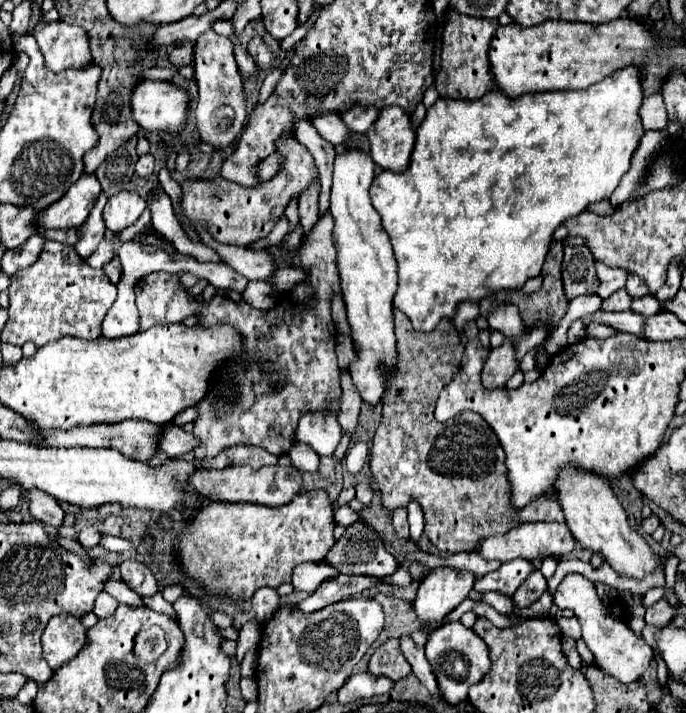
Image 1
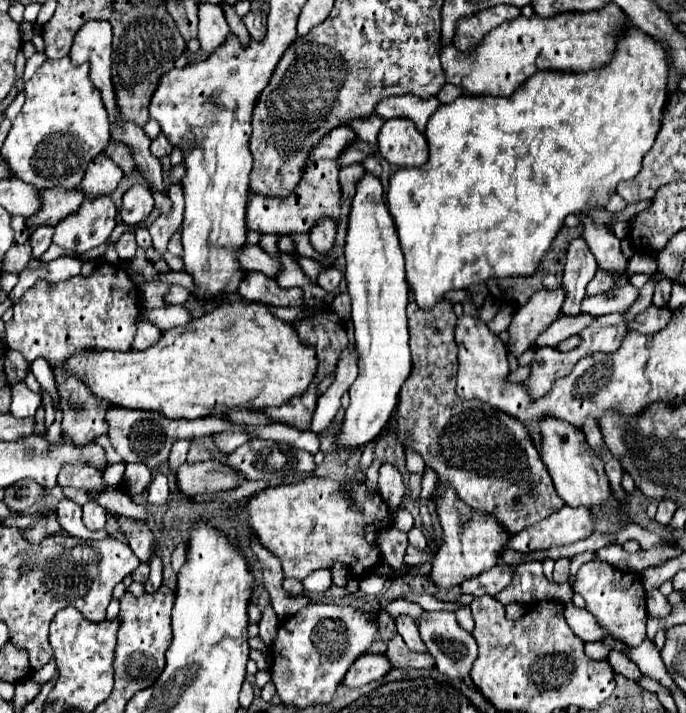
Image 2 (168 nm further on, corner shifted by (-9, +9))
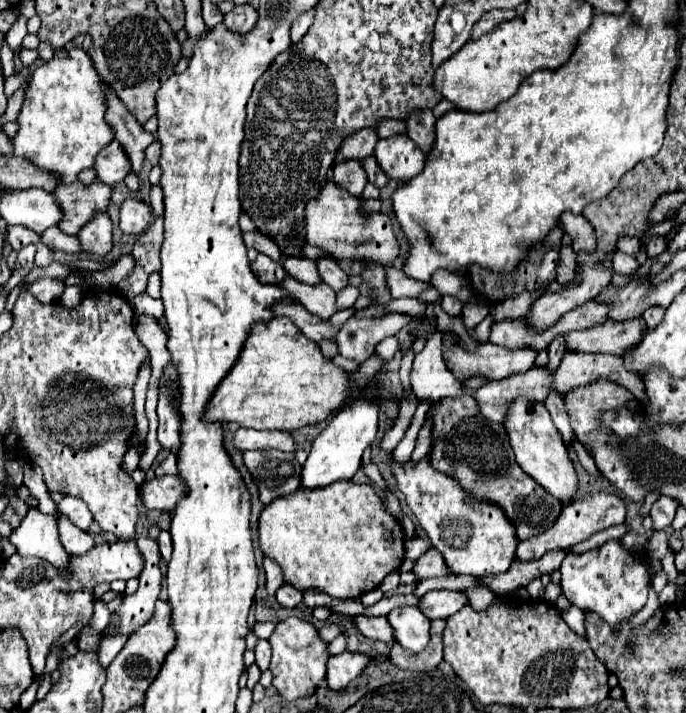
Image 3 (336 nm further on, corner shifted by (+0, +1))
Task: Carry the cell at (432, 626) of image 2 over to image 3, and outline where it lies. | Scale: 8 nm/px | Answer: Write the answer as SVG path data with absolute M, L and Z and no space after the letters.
M396 607L388 615L388 623L394 629L394 641L410 651L422 651L430 641L430 619L426 619L418 607Z

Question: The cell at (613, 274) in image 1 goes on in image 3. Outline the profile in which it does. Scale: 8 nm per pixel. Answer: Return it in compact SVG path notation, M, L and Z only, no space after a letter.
M570 211L562 213L560 223L564 225L564 231L572 237L572 247L576 253L580 251L594 251L596 247L596 235L590 223L582 219L582 215L572 215Z

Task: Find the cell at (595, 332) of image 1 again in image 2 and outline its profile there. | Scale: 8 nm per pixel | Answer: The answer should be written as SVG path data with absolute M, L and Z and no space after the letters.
M655 281L647 282L640 290L636 302L623 314L625 324L632 322L642 310L647 309L652 302Z

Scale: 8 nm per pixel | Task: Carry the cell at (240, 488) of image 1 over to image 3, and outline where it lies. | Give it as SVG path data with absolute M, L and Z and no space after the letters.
M162 475L140 485L142 505L146 509L160 509L172 511L176 501L186 493L186 485L176 475Z

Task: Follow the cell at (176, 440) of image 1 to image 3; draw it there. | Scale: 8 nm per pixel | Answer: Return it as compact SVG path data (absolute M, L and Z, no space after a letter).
M238 429L234 437L234 445L240 451L246 449L280 449L294 451L294 441L290 433L282 431L256 431L256 429Z

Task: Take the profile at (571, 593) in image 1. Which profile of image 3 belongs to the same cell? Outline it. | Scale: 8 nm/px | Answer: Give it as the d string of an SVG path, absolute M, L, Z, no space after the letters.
M608 541L588 553L568 553L558 571L562 573L560 587L566 599L578 609L602 615L602 619L606 619L612 627L618 627L622 619L630 617L634 611L640 611L646 605L650 589L646 555L628 551L620 541Z

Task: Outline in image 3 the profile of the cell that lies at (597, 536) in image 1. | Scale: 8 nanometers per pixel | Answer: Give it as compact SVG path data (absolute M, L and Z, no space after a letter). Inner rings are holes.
M518 397L510 403L502 425L510 437L510 445L516 455L516 463L532 479L536 479L538 485L542 485L548 493L552 493L556 499L562 499L562 503L572 501L576 495L576 487L578 487L576 471L572 467L572 461L564 447L564 441L558 435L558 429L554 429L554 423L552 423L546 407L538 401ZM530 423L534 423L534 425L530 427Z

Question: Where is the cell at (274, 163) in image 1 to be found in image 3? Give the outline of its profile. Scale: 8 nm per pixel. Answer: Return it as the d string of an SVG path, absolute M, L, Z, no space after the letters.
M366 129L366 131L358 131L354 135L350 135L350 139L346 139L346 143L342 143L342 151L338 151L338 161L342 159L366 159L374 153L378 135L376 129Z

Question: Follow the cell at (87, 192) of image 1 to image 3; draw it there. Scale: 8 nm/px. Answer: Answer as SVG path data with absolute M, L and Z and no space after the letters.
M116 139L98 153L94 167L96 167L98 179L106 185L116 185L132 171L130 159Z

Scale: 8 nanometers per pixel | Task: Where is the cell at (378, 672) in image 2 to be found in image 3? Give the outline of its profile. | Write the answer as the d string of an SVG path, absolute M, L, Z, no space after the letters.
M344 651L326 661L326 683L332 691L346 687L352 679L356 679L368 663L368 655Z

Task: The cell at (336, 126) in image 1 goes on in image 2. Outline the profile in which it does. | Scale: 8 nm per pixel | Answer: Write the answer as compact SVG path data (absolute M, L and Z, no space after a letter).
M371 115L371 117L365 117L365 119L355 119L349 125L355 131L359 141L367 141L371 145L377 145L377 133L383 125L383 119L379 119L377 115Z

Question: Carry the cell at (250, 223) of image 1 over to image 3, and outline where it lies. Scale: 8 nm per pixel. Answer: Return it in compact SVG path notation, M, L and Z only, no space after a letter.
M328 179L320 191L320 197L306 205L306 241L324 251L330 251L338 259L352 259L362 263L372 261L382 263L384 267L392 265L400 255L400 245L392 231L392 221L384 213L362 215L360 207L360 197L350 195L346 189Z

